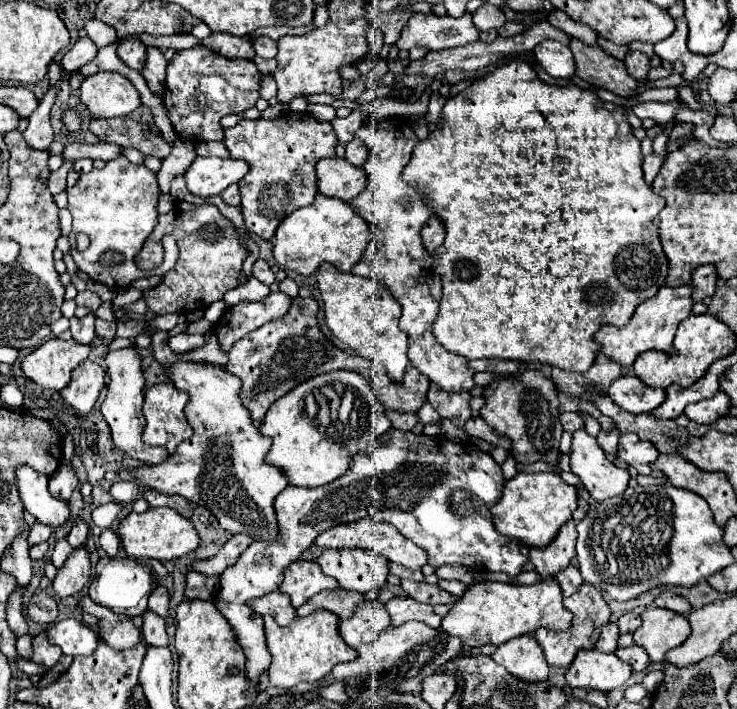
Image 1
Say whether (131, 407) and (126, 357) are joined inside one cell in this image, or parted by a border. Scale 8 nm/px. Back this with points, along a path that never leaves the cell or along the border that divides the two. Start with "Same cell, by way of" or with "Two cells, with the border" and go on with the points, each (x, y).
Same cell, by way of (130, 382)

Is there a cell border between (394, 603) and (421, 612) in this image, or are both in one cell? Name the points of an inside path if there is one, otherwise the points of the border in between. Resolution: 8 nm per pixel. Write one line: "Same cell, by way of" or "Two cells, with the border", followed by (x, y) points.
Same cell, by way of (419, 614)

